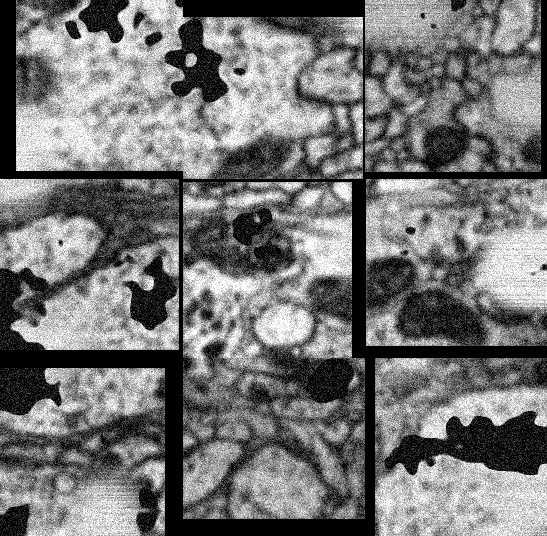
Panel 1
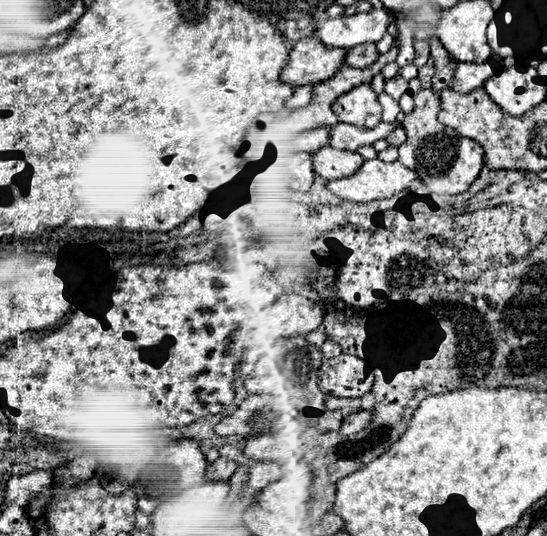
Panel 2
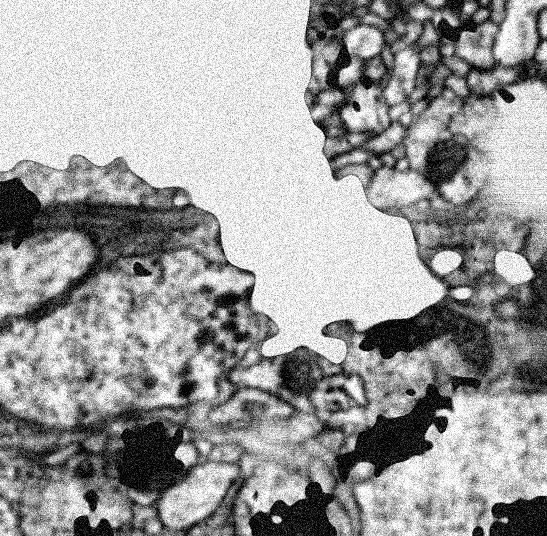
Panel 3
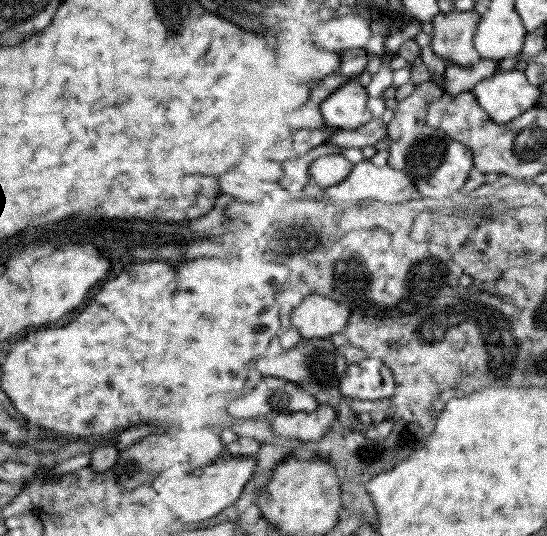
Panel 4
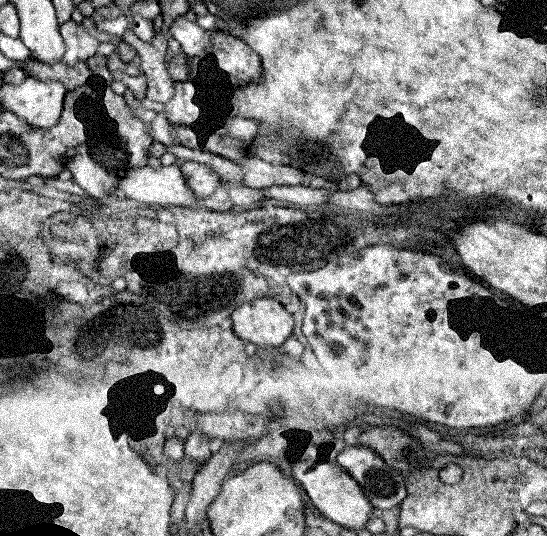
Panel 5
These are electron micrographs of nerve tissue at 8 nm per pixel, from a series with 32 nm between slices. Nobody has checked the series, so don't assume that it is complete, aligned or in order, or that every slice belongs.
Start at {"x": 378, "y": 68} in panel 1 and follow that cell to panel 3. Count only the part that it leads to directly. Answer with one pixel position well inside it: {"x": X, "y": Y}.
{"x": 374, "y": 70}

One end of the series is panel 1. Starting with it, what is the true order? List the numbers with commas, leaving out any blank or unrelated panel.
1, 5, 3, 4, 2

